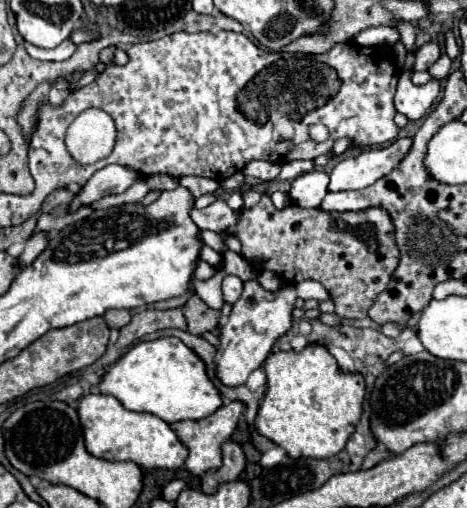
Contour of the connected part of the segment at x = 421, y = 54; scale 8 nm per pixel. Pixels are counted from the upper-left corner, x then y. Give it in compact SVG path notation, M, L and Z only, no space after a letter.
M431 40L431 42L423 44L417 50L417 54L415 54L415 66L413 66L413 70L429 70L439 56L441 56L441 48L439 48L437 42Z

